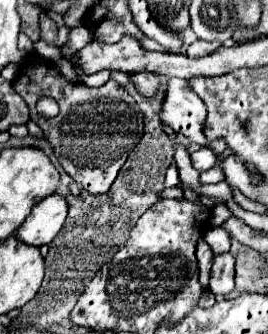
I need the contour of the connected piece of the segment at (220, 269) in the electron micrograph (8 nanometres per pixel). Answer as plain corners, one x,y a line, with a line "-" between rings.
230,253
216,255
208,287
214,295
228,295
234,289
234,257

